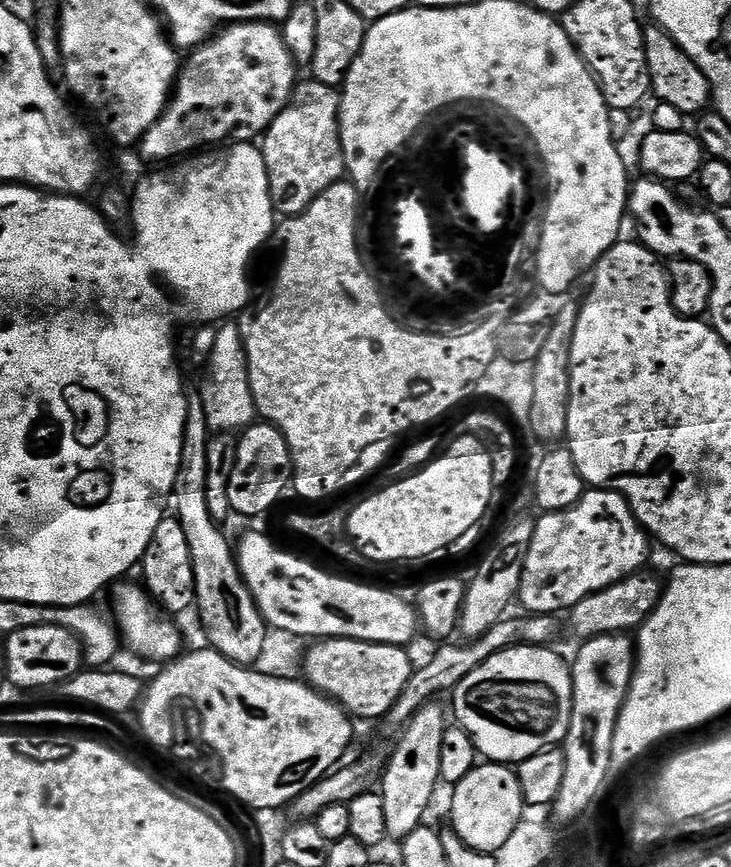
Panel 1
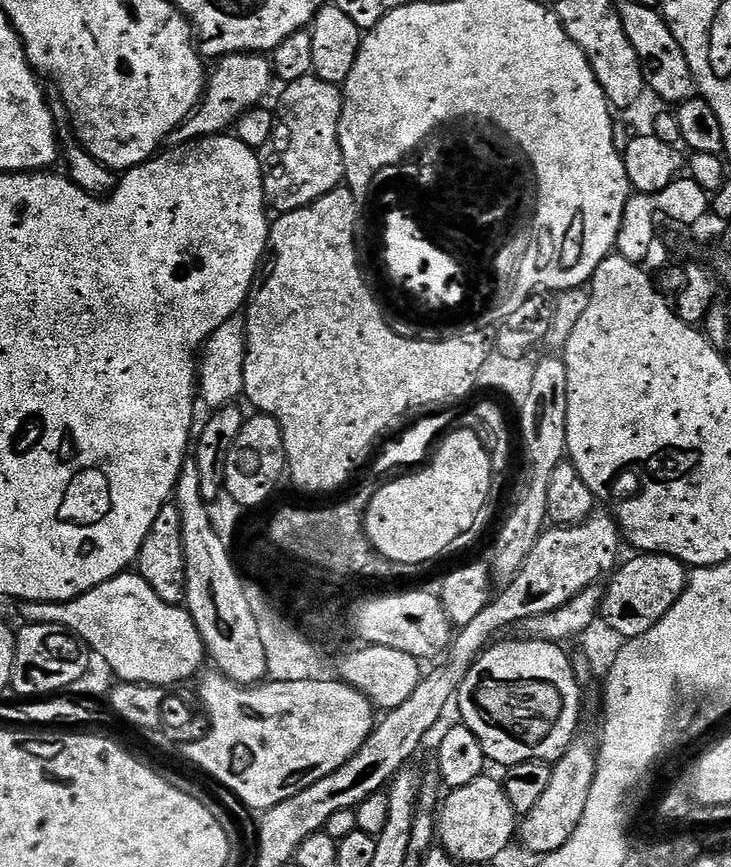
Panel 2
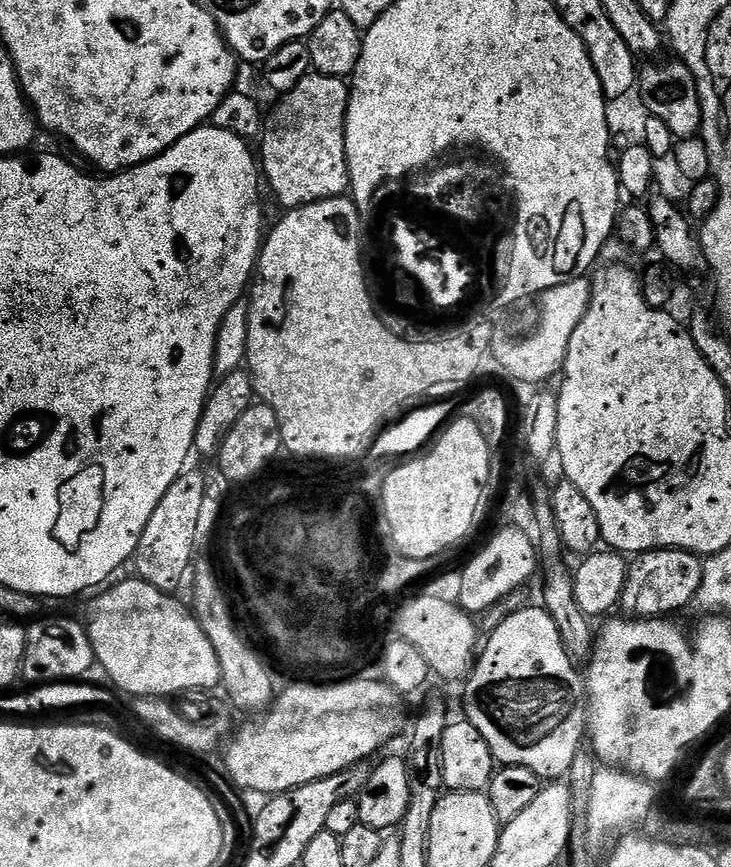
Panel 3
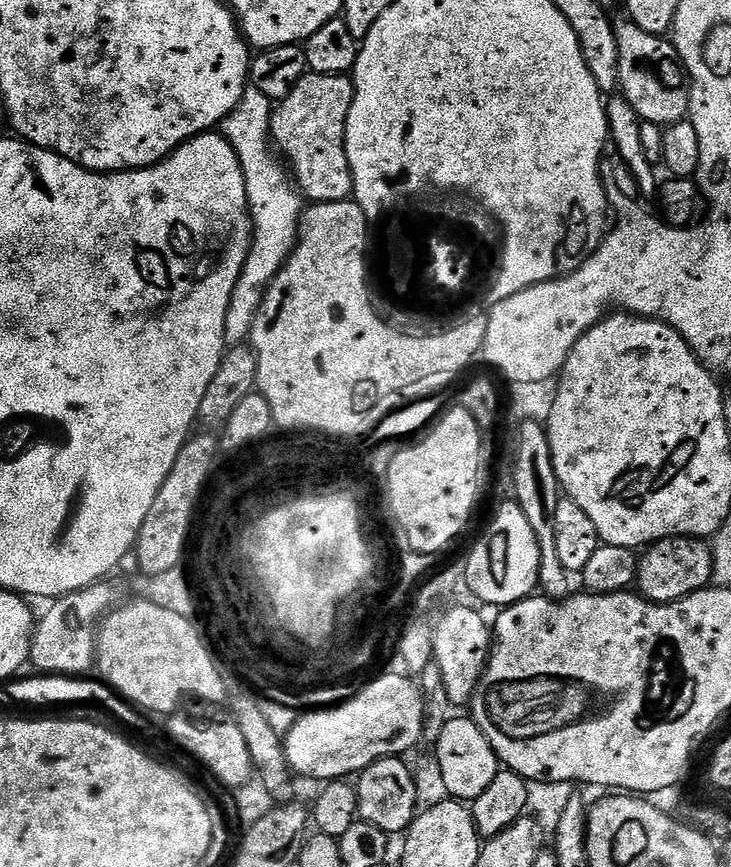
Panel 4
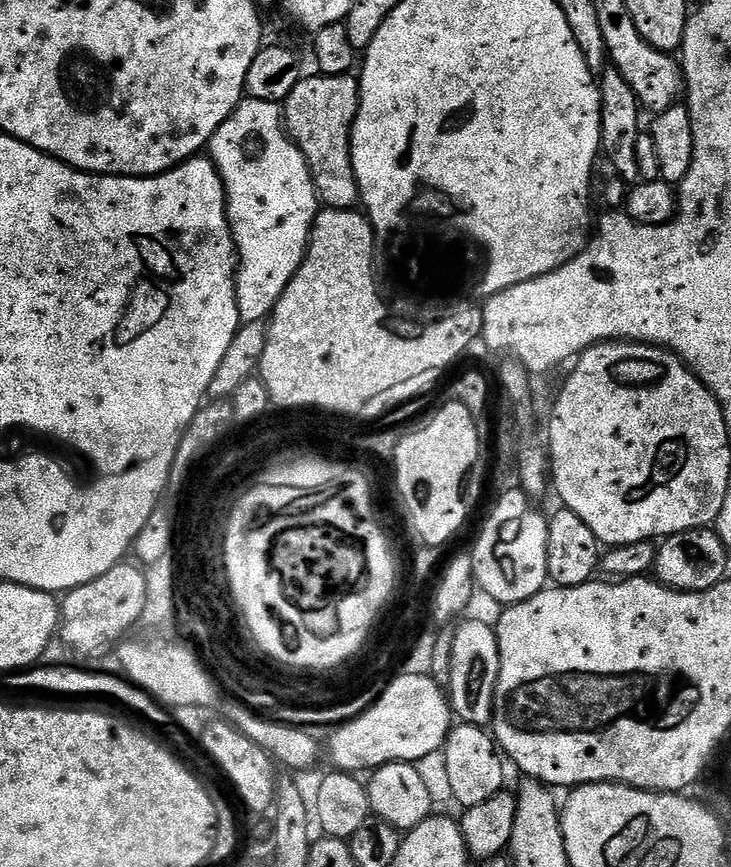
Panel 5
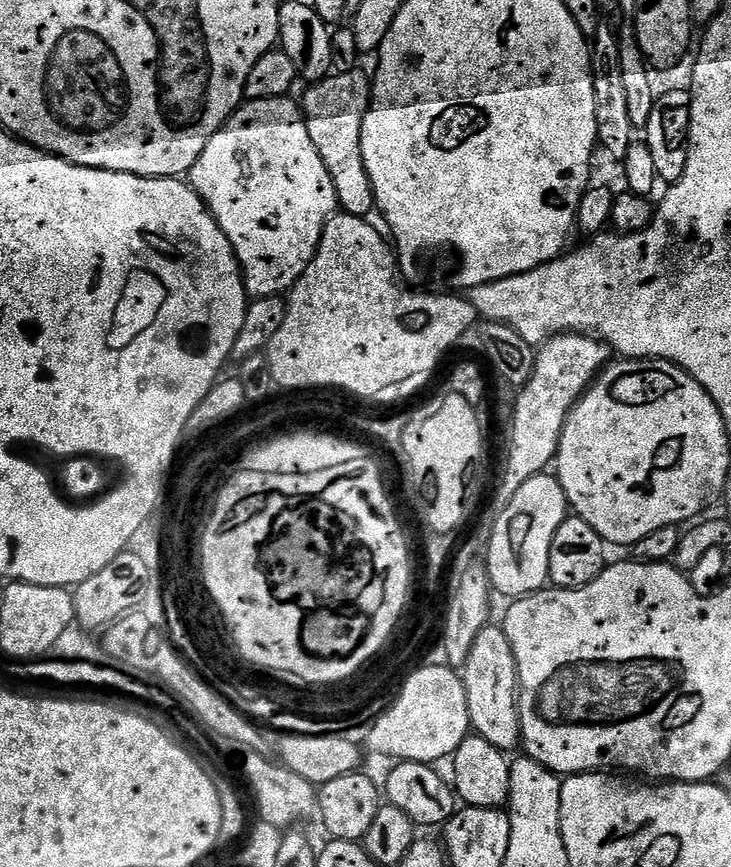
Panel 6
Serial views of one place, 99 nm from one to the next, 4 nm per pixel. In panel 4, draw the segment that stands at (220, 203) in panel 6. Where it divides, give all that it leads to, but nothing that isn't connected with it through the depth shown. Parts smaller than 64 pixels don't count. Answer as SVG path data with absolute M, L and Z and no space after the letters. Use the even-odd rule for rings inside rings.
M251 86L244 89L244 97L240 99L239 106L232 111L223 125L223 135L234 146L234 150L240 159L240 165L244 167L246 178L246 194L248 195L248 212L252 216L254 235L252 237L252 249L244 263L244 273L240 275L240 281L236 283L236 289L232 295L232 301L226 314L225 341L232 346L240 346L251 337L252 324L256 321L256 315L260 313L260 307L264 301L264 293L272 279L280 273L282 267L292 249L296 247L296 241L300 234L300 221L302 219L302 197L290 175L289 169L282 163L281 157L275 151L268 152L270 148L270 117L274 111L273 101L266 98L266 94L259 92Z

